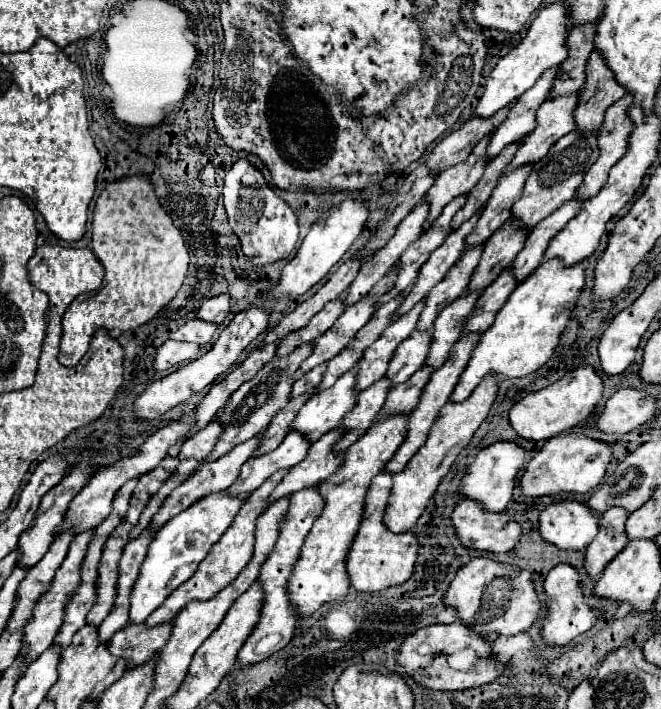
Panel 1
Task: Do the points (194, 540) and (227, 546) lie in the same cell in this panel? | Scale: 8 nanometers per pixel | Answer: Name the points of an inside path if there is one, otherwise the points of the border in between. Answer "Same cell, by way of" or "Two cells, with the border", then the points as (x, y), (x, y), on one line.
Two cells, with the border (174, 591), (194, 575), (202, 559), (208, 555), (210, 549), (220, 540), (226, 529), (233, 523), (234, 517), (241, 510), (245, 498)

